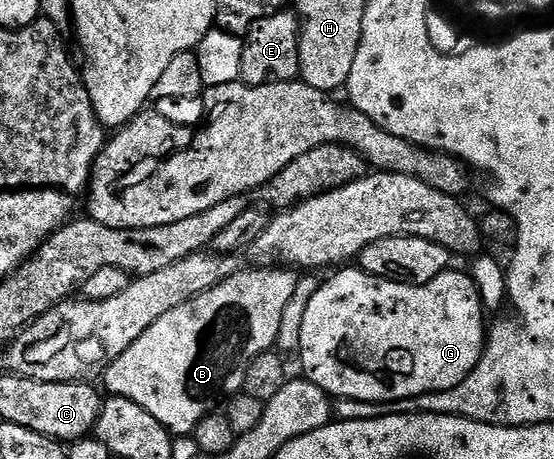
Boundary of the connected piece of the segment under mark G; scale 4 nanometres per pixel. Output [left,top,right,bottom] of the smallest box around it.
[299,266,487,406]

